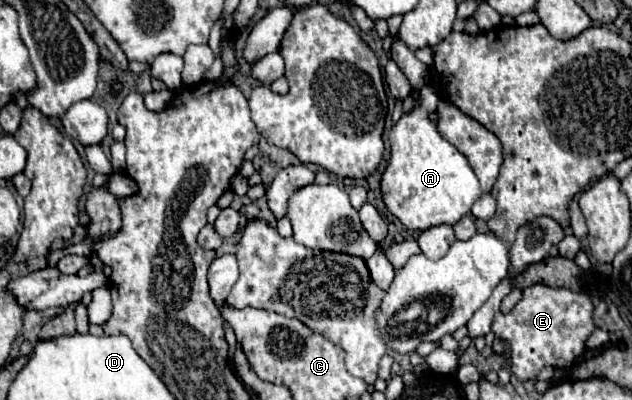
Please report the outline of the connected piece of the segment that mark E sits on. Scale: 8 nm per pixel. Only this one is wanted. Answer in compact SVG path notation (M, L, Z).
M533 284L521 290L521 300L509 314L497 312L491 332L495 338L507 342L509 350L501 354L505 366L521 380L535 380L541 368L567 368L583 352L585 342L595 330L593 304L583 292L571 292L567 288L551 288L545 284Z

